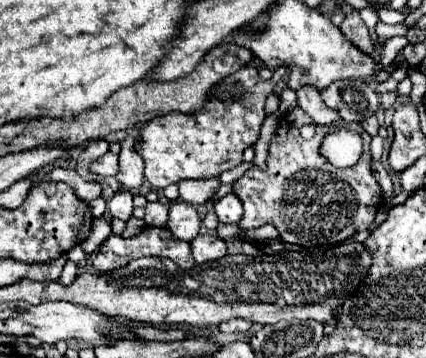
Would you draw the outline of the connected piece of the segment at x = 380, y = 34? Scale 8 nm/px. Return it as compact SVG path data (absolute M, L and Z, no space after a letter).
M377 23L377 29L375 29L375 35L377 35L377 39L381 39L381 41L385 41L385 39L389 39L389 37L393 37L393 35L405 35L407 33L407 27L403 27L401 23L399 25L385 25L385 23Z

